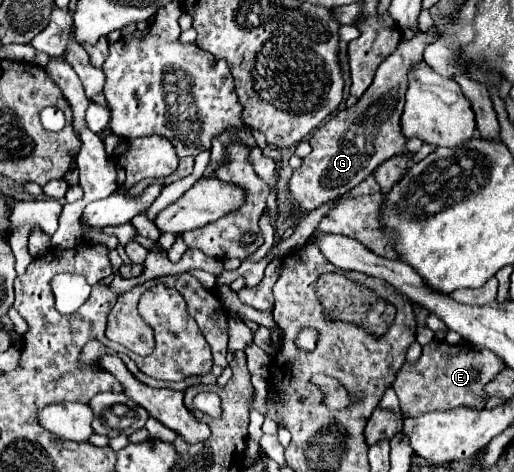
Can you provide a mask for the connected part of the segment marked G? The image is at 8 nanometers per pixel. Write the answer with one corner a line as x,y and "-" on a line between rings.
422,32
408,42
400,42
396,52
378,66
374,80
364,96
354,106
340,110
324,126
314,130
312,138
308,140
312,152
304,158
304,164
294,170
294,176
288,184
294,196
290,216
302,216
322,206
324,202
344,196
356,184
366,180
380,162
404,152
406,140
400,136
400,112
404,108
404,92
408,88
406,74
412,60
422,58
424,44
428,44
432,36
432,32

